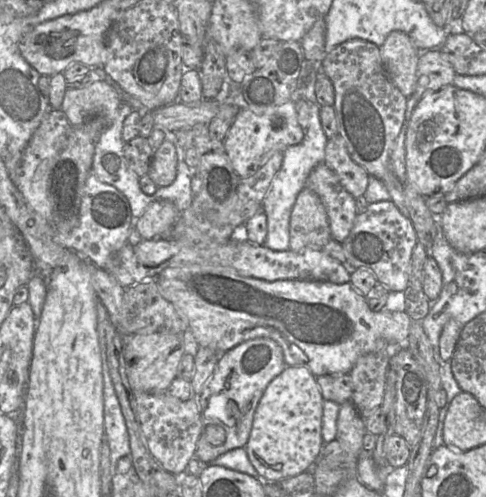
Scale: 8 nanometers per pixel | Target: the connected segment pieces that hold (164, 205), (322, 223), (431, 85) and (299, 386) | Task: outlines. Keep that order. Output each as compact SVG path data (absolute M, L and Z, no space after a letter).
M158 200L150 203L144 214L134 221L134 227L143 240L160 237L170 232L180 216L176 206L168 200Z
M304 187L296 198L290 216L289 249L323 249L331 238L325 206L313 190Z
M427 50L420 54L417 66L417 84L411 97L421 100L426 94L434 93L453 84L456 73L440 50Z
M287 366L269 383L257 406L245 446L260 479L279 481L312 469L324 445L323 402L316 377L305 367Z

